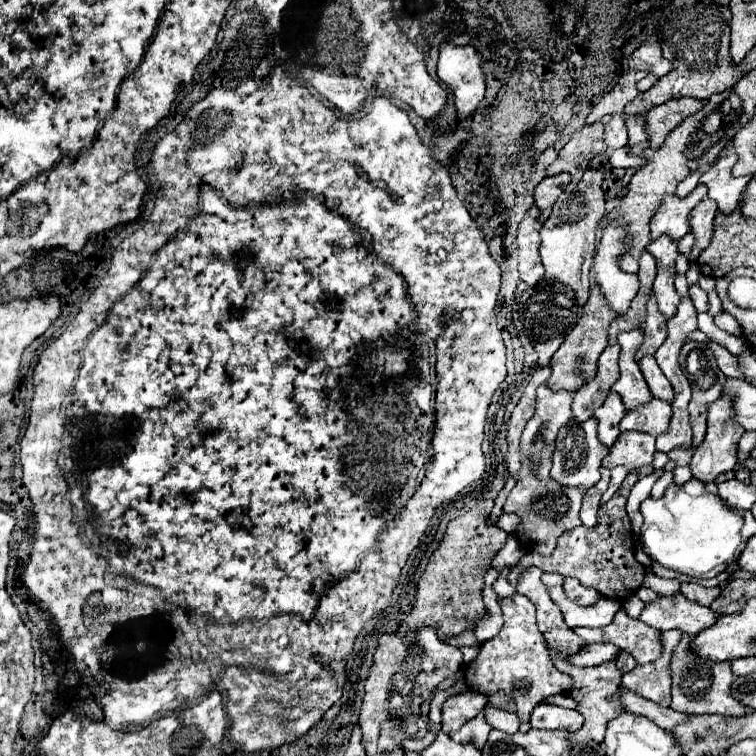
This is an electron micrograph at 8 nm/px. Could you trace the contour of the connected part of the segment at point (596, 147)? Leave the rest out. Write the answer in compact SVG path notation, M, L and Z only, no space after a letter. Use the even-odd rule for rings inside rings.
M605 121L585 125L569 139L569 143L561 149L559 157L547 167L547 175L557 175L563 171L571 175L571 183L567 185L567 191L575 189L583 173L589 169L591 159L607 151L607 145L603 141L603 125Z

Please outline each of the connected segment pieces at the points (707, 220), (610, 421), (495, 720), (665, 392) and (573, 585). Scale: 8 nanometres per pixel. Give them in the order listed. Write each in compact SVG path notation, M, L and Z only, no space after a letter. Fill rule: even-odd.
M703 199L693 211L691 211L691 233L695 235L695 245L691 249L689 261L695 263L701 251L711 243L713 237L713 217L717 211L717 203L711 199Z
M609 393L607 401L595 411L595 417L599 421L599 429L597 435L603 441L603 445L611 447L611 443L615 443L617 435L619 435L619 421L625 415L625 405L623 399L619 397L619 393Z
M487 705L487 721L491 723L493 729L501 729L505 733L517 733L521 725L521 723L513 723L513 713L495 711L495 707L491 709L491 705Z
M645 355L641 361L639 361L639 367L641 367L641 373L651 389L651 393L663 401L673 401L673 389L671 389L671 383L669 379L661 373L657 361L655 361L655 355Z
M565 577L565 593L569 595L571 601L575 601L579 605L591 605L591 603L597 603L601 599L601 595L595 589L593 589L593 597L585 597L587 587L581 585L575 577Z

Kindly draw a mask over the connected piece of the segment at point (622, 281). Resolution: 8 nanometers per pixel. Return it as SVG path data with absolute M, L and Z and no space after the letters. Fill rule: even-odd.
M609 225L607 231L603 231L593 265L595 283L601 287L605 299L617 313L627 311L631 299L637 295L639 289L637 275L623 273L617 265L617 257L623 253L623 243L619 241L621 237L623 231L617 225Z

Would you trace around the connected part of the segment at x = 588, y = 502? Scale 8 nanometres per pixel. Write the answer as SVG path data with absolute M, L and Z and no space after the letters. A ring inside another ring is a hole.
M601 467L601 479L589 487L583 495L583 505L581 505L581 523L585 527L593 527L597 523L597 509L599 509L599 501L603 491L607 489L609 483L609 471L605 467Z

